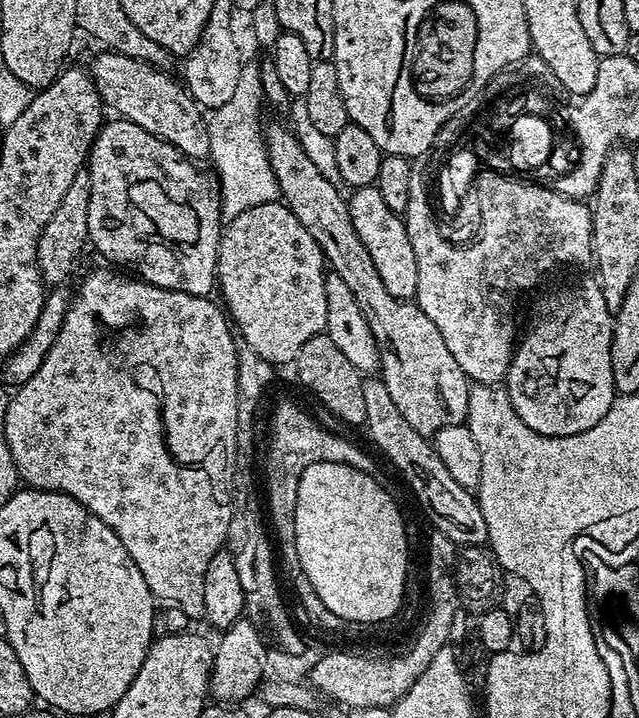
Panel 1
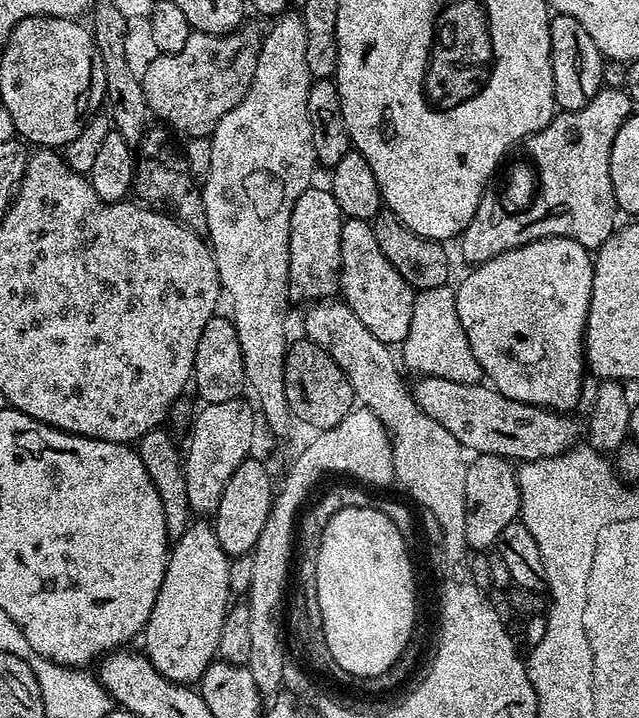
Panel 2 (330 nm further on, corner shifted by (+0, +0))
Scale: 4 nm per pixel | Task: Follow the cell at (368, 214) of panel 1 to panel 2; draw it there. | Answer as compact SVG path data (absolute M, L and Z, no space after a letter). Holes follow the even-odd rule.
M344 220L340 247L339 287L342 292L344 288L343 303L348 304L350 310L358 314L358 318L362 318L362 326L366 326L366 330L370 330L370 334L374 334L378 342L389 346L403 345L406 334L410 330L410 318L414 318L416 292L404 281L402 274L398 274L398 270L394 270L394 266L386 262L386 254L382 254L382 249L378 247L378 238L374 238L374 230L367 220Z

